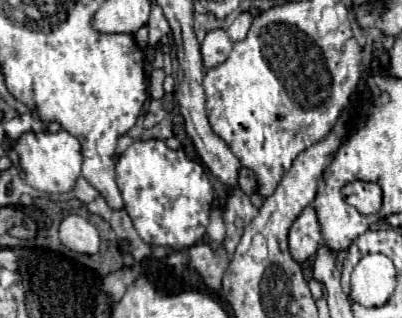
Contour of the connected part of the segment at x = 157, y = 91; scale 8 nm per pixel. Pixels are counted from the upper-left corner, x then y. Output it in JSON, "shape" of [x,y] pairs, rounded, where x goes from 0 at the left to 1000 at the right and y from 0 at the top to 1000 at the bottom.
{"shape":[[[381,220],[376,226],[376,252],[371,252],[371,302],[396,314],[405,308],[405,245],[410,245],[410,226],[405,220]]]}

